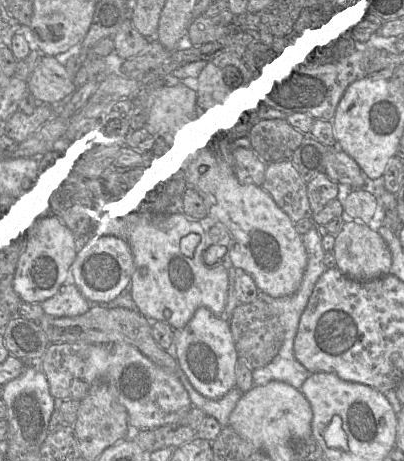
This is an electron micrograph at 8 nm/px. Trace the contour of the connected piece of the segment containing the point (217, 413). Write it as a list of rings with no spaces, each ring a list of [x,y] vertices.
[[[183,384],[193,406],[201,409],[206,416],[214,417],[222,427],[229,422],[229,417],[243,393],[237,388],[232,388],[219,399],[210,399],[202,396],[190,384]]]

